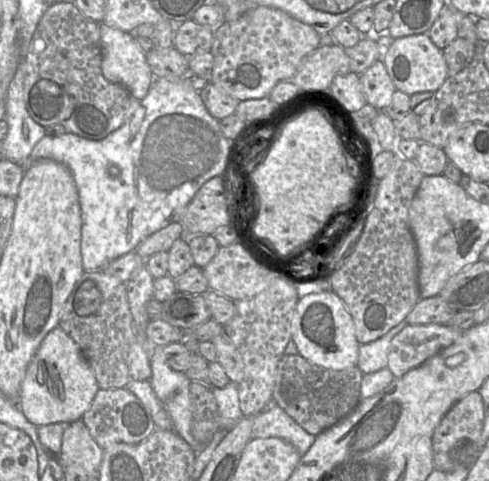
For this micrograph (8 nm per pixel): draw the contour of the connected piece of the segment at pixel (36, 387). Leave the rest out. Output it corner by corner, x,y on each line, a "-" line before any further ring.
60,327
42,340
23,379
17,405
35,426
72,423
82,418
99,390
94,372
77,343

